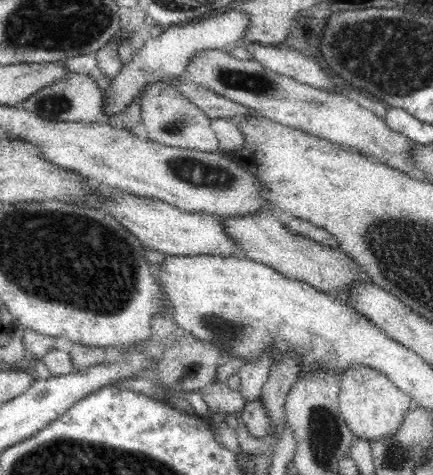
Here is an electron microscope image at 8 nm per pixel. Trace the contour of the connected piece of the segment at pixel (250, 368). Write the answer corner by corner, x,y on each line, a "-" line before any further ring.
266,350
266,352
262,352
262,356
258,360
252,360
240,367
237,374
240,384
237,391
242,395
245,403
259,400
263,385
268,380
271,366
269,350

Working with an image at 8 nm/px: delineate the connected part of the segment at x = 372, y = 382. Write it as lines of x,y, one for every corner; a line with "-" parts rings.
359,364
344,372
339,383
339,409
352,435
372,443
398,433
415,403
384,374

